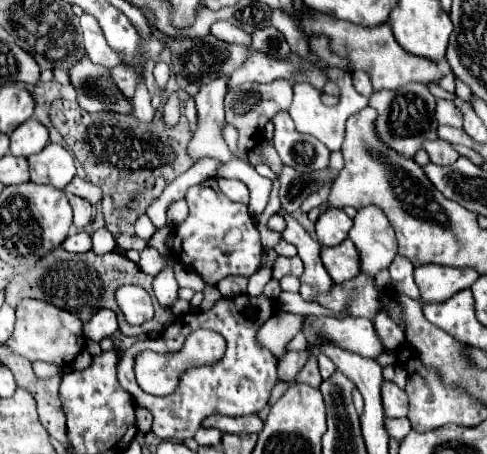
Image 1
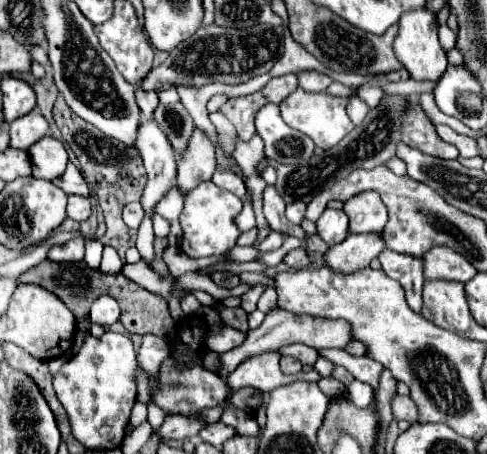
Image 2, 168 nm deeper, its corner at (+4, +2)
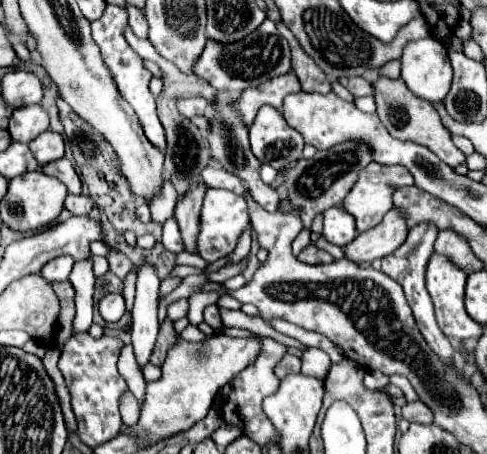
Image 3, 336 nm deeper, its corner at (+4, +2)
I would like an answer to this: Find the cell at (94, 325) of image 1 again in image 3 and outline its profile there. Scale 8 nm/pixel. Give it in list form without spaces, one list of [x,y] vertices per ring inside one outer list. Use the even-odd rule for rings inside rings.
[[[114,293],[104,295],[100,299],[100,303],[98,303],[98,311],[100,311],[100,315],[102,315],[104,321],[108,321],[108,323],[118,321],[124,315],[124,311],[126,311],[122,295],[114,295]]]

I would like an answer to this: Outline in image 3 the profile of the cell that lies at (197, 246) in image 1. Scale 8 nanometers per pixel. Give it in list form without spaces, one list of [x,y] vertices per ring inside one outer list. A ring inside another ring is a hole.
[[[208,189],[206,197],[204,197],[202,213],[200,213],[200,233],[196,239],[198,255],[212,263],[212,261],[218,261],[220,257],[232,253],[236,247],[238,235],[242,233],[242,229],[248,223],[250,223],[248,207],[246,207],[246,199],[242,195],[236,195],[226,189]]]

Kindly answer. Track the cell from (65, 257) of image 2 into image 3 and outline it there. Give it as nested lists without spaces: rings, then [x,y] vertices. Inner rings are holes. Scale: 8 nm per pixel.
[[[62,255],[62,257],[56,257],[56,259],[48,261],[42,267],[42,277],[50,283],[52,281],[64,281],[64,279],[68,279],[72,267],[74,267],[74,259],[70,255]]]

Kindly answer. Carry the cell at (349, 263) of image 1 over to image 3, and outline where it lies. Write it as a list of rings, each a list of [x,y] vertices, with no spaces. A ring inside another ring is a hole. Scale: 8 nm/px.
[[[390,209],[380,225],[356,235],[356,239],[344,247],[344,255],[354,263],[372,263],[374,259],[394,253],[406,241],[406,235],[402,213]]]

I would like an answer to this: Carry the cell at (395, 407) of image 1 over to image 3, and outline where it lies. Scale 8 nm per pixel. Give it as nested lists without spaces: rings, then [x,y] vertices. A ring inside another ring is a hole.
[[[410,401],[402,407],[402,417],[408,421],[416,421],[416,423],[432,423],[432,411],[422,403],[422,401]]]

